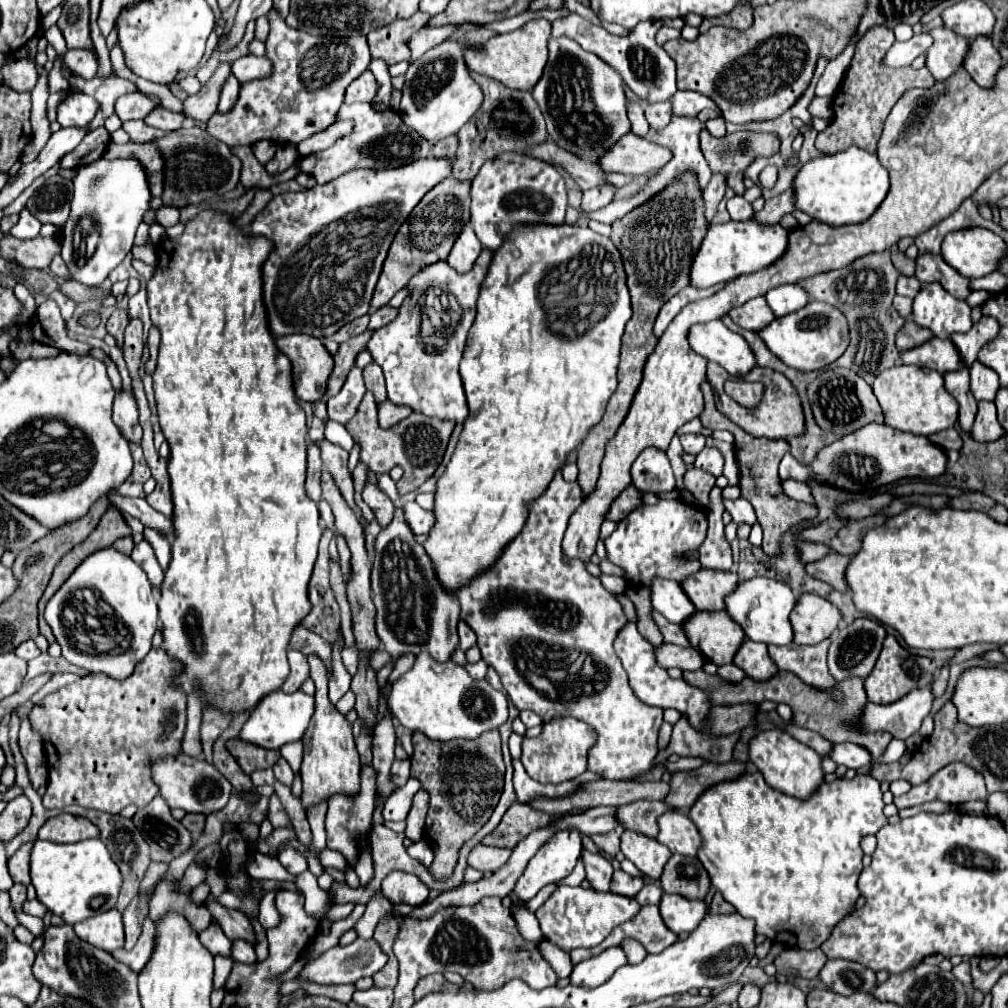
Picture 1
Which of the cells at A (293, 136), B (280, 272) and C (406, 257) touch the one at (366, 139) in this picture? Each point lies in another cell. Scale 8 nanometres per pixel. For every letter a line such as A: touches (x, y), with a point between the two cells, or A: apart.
A: touches (337, 112)
B: touches (373, 168)
C: apart

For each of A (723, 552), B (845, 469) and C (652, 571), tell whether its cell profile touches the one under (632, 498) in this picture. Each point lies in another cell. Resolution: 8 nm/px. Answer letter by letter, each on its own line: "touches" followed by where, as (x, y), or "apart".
A: apart
B: apart
C: touches (630, 512)

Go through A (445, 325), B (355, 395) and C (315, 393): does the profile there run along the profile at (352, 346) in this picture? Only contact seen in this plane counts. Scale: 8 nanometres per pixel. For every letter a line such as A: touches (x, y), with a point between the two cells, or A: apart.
A: touches (370, 339)
B: touches (341, 387)
C: touches (328, 378)

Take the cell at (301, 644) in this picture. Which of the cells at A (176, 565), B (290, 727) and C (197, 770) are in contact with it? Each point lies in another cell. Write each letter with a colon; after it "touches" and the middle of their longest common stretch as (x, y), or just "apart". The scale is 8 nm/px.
A: touches (291, 633)
B: apart
C: apart

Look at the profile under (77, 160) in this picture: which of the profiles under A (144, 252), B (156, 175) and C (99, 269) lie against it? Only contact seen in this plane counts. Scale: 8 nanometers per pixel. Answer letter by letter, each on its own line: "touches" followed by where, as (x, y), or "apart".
A: apart
B: touches (106, 149)
C: touches (89, 163)

